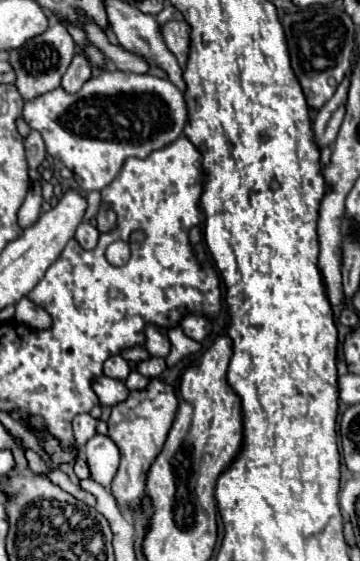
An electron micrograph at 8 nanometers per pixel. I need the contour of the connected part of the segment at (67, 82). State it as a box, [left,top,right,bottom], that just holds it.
[62,53,92,93]

